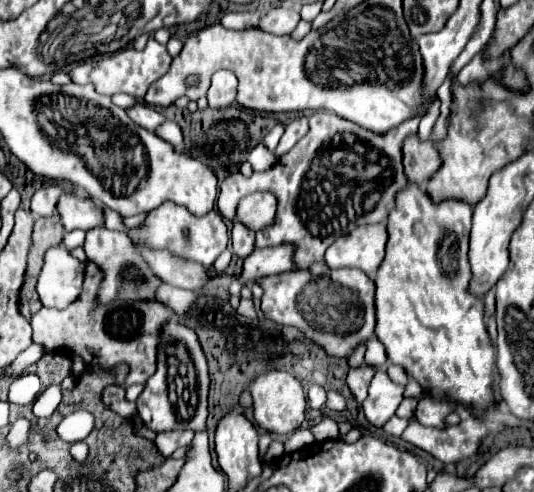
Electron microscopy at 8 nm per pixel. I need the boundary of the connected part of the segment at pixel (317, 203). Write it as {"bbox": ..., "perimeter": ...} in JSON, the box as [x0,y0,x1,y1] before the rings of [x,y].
{"bbox":[255,112,421,270],"perimeter":[[[315,112],[309,118],[309,132],[271,166],[271,176],[275,176],[277,216],[273,226],[257,232],[255,246],[269,248],[279,244],[293,244],[293,268],[303,270],[315,262],[321,262],[325,250],[335,242],[335,238],[347,236],[347,232],[353,232],[363,224],[383,222],[389,214],[387,210],[393,208],[395,194],[409,184],[401,164],[401,144],[405,136],[417,132],[419,120],[421,116],[413,116],[411,120],[405,120],[403,124],[399,124],[399,128],[393,128],[387,134],[375,134],[353,122],[347,122],[333,112]]]}

